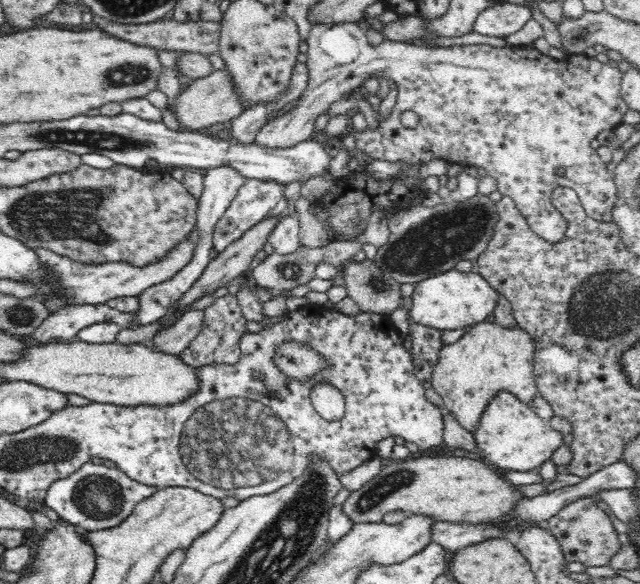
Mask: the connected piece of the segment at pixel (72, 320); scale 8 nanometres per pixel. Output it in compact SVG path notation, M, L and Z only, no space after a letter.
M106 303L68 305L50 314L50 317L47 317L47 320L37 330L21 339L28 345L46 345L58 337L76 338L80 330L94 324L112 322L125 328L132 319L134 319L134 313L122 313L108 307Z

